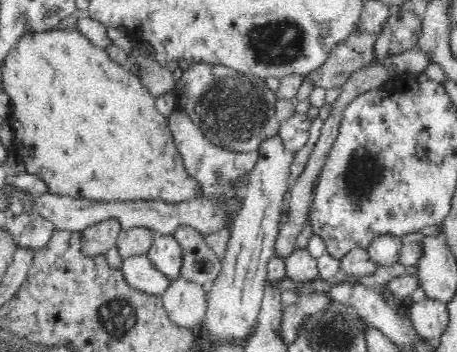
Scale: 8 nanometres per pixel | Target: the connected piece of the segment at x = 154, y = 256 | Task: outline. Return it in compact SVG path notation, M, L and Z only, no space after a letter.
M157 234L148 249L147 257L154 268L168 277L170 281L180 277L182 249L173 235Z

